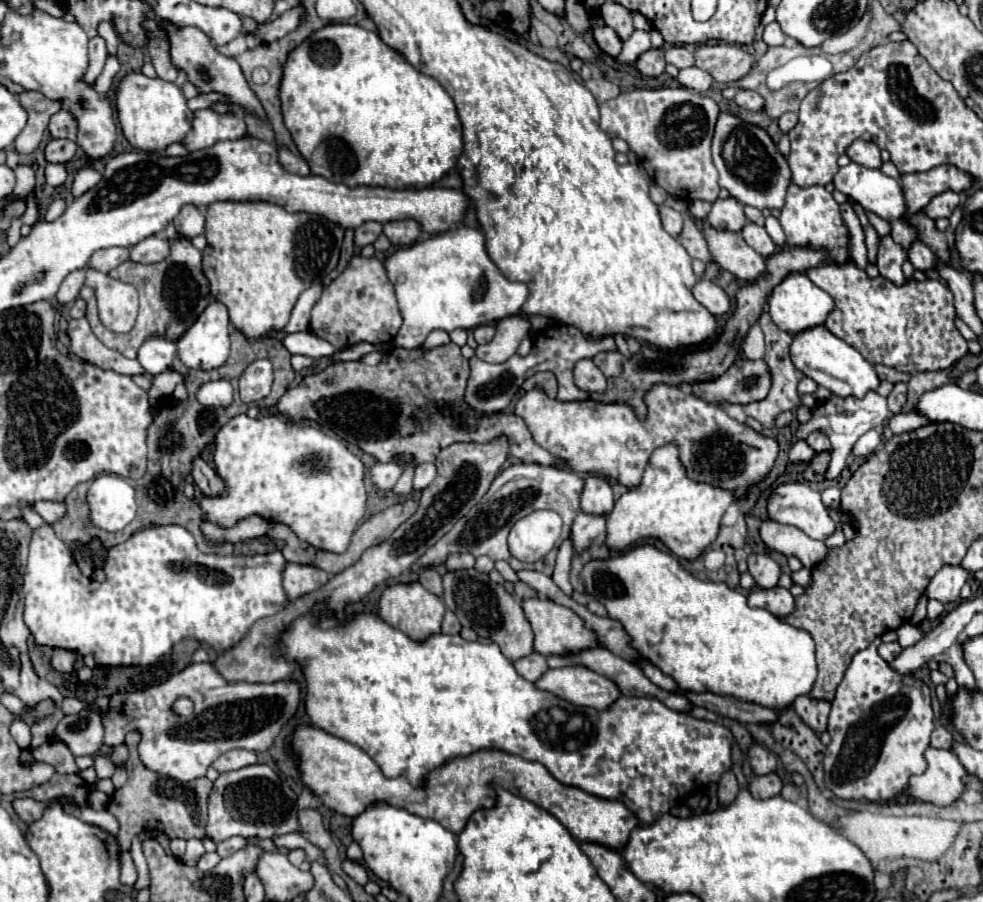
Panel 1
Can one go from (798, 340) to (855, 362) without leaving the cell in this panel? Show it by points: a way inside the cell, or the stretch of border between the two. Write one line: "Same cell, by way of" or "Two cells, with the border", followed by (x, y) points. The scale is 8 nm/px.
Same cell, by way of (839, 364)

